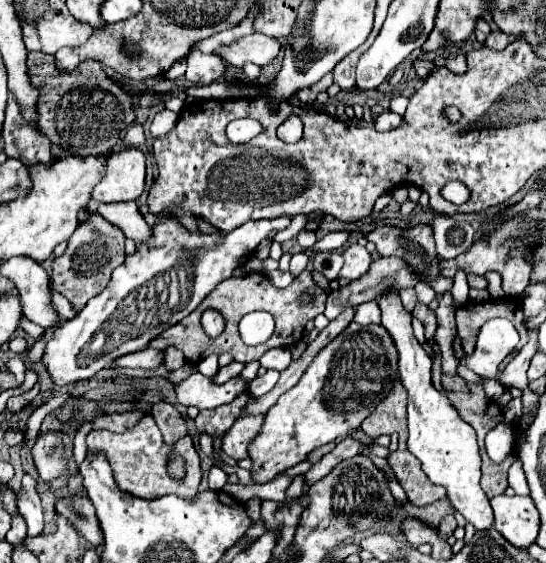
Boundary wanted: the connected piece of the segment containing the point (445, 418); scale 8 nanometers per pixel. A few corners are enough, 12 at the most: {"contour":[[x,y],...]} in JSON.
{"contour":[[397,291],[379,299],[409,393],[409,451],[475,527],[479,487],[475,431],[433,387],[431,357]]}

